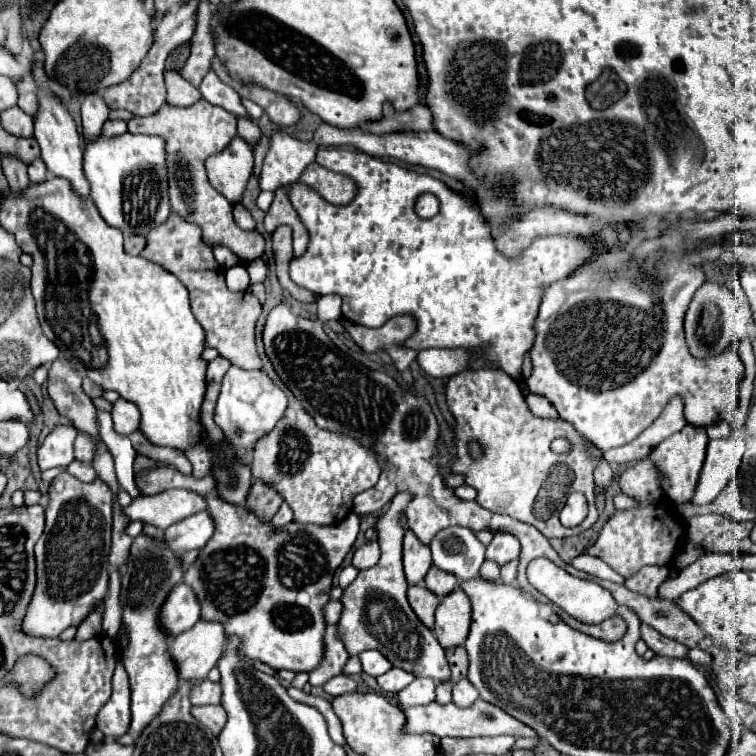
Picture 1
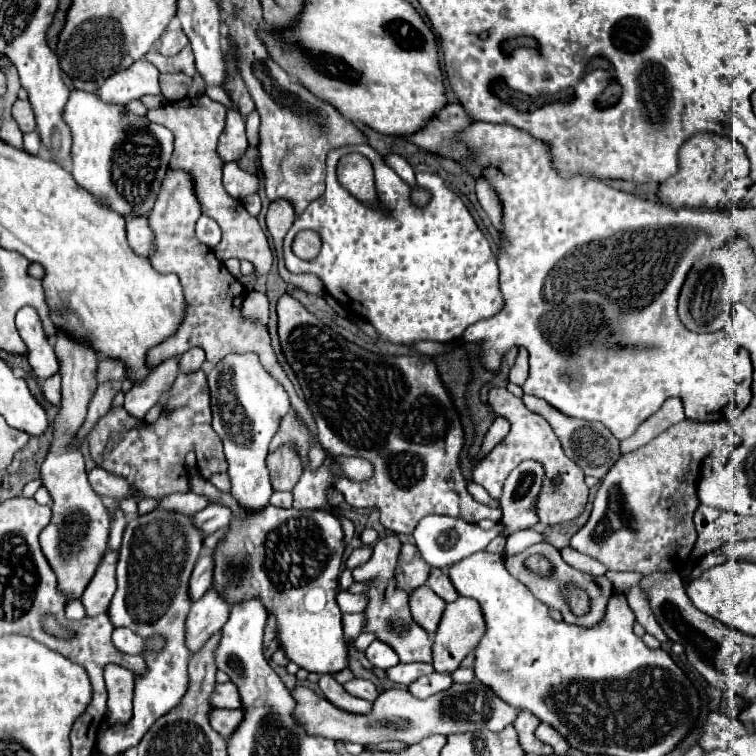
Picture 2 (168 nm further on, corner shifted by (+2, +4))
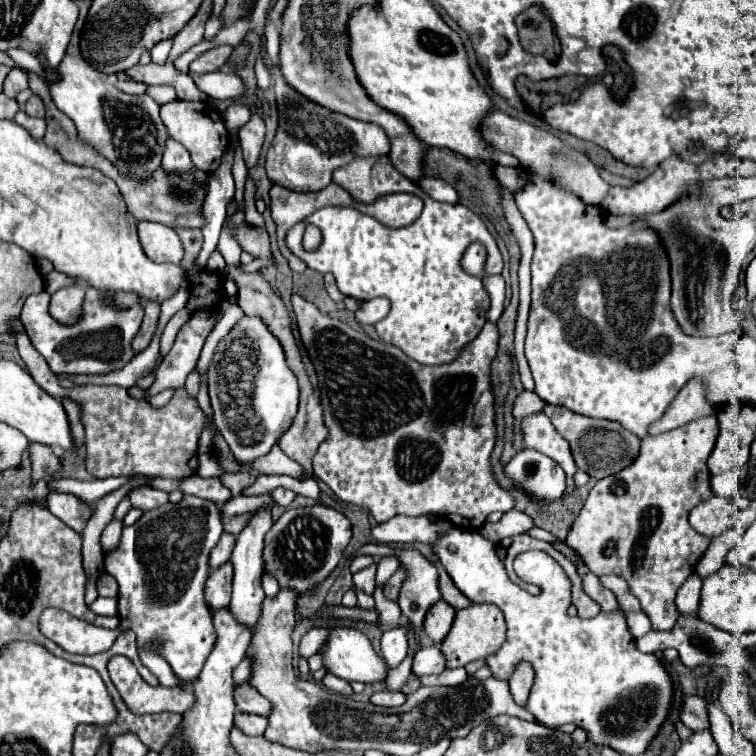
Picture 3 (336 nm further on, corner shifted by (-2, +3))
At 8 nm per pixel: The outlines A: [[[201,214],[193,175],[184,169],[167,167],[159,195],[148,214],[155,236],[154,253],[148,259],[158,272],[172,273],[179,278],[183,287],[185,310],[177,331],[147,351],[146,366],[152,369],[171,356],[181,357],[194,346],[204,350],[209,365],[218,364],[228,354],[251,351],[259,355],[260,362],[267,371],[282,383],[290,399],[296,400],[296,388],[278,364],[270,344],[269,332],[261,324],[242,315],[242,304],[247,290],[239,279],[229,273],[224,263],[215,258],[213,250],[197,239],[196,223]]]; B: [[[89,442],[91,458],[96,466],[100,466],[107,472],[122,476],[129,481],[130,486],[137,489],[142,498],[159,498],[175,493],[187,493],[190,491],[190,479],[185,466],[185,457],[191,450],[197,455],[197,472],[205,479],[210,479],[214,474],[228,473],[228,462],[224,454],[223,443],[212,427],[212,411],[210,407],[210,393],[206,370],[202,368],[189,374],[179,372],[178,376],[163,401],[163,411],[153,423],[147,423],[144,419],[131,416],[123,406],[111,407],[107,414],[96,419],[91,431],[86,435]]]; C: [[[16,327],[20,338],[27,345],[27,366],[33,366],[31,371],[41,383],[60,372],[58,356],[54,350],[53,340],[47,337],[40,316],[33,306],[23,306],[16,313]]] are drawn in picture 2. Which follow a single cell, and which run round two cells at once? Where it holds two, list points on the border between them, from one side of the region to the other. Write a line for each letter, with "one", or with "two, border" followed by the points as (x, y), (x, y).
A: one
B: one
C: one

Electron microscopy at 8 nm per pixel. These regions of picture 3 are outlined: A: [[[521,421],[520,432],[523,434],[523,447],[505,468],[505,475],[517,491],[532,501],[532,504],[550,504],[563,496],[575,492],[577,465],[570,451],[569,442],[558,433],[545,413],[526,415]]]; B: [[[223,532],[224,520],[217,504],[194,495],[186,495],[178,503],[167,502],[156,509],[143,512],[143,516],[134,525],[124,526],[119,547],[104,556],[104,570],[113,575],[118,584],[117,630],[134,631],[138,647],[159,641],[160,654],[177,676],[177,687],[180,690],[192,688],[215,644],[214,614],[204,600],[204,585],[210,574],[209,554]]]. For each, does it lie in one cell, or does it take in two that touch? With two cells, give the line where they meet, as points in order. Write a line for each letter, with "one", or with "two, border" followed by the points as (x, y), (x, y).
A: two, border (525, 450), (531, 448), (543, 452), (560, 467), (565, 476), (564, 495)
B: one

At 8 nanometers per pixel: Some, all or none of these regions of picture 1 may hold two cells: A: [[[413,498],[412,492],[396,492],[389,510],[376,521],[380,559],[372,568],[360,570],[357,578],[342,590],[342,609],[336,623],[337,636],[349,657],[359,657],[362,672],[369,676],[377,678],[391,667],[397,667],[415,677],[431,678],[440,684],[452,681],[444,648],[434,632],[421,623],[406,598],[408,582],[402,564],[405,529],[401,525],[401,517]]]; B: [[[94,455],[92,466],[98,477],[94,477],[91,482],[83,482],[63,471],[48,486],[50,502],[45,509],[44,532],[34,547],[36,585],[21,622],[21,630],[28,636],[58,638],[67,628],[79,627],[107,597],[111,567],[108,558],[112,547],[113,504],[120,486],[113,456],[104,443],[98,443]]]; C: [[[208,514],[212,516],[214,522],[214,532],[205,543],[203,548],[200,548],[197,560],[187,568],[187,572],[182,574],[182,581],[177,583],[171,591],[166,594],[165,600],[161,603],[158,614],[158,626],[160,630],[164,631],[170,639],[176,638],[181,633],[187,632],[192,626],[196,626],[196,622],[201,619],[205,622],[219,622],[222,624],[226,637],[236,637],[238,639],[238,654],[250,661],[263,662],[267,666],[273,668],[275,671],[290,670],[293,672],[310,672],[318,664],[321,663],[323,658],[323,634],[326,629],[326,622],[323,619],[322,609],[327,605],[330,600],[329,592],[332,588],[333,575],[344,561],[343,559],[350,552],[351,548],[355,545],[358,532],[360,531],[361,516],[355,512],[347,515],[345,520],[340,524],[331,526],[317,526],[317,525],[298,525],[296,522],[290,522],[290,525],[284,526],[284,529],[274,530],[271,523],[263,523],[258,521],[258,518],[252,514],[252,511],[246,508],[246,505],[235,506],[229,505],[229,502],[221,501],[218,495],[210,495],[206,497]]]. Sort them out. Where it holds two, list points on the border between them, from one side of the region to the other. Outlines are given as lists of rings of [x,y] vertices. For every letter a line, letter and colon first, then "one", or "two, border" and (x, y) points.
A: two, border (357, 655), (363, 650), (376, 649), (392, 666)
B: two, border (97, 477), (100, 477), (108, 485), (114, 496)
C: two, border (181, 582), (192, 591), (196, 598), (200, 618)

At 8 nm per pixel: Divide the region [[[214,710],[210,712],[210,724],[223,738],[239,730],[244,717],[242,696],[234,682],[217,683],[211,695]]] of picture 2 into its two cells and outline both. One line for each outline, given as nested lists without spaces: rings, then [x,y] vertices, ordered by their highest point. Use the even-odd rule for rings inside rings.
[[[234,682],[217,683],[211,700],[217,708],[242,709],[242,696]]]
[[[214,707],[214,710],[210,712],[210,724],[223,738],[229,739],[233,733],[239,730],[243,717],[244,710],[242,709]]]

